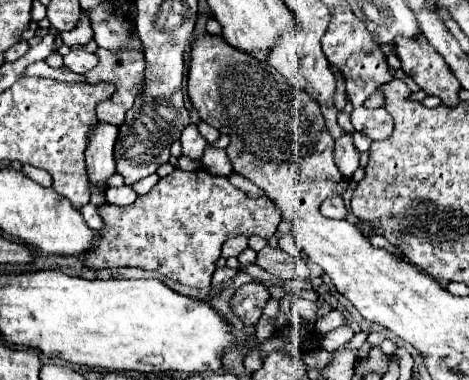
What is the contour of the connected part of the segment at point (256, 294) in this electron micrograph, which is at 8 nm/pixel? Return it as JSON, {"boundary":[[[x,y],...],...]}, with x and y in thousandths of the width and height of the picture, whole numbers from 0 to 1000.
{"boundary":[[[529,742],[529,747],[512,753],[503,763],[503,774],[490,784],[490,811],[520,847],[520,858],[529,868],[542,868],[571,784],[576,784],[576,768],[563,747]]]}

